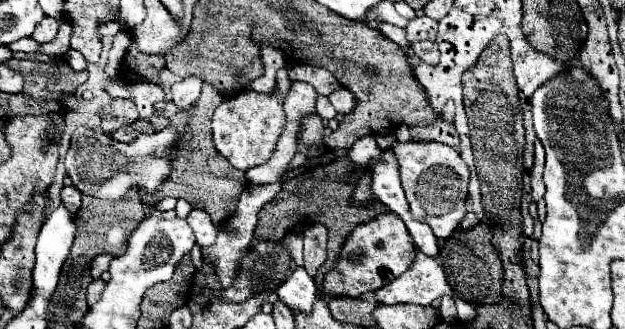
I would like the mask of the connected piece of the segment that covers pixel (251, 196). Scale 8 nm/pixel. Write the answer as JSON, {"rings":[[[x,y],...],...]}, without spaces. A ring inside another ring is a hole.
{"rings":[[[266,183],[266,185],[250,185],[240,201],[238,201],[238,209],[234,213],[234,217],[230,217],[230,231],[218,231],[218,241],[210,247],[210,249],[202,249],[204,255],[208,255],[208,259],[214,263],[214,271],[222,283],[224,289],[230,287],[230,281],[234,281],[234,267],[238,269],[238,257],[242,257],[242,253],[246,253],[246,245],[252,243],[252,233],[254,233],[254,227],[256,227],[256,221],[258,221],[258,211],[262,209],[264,203],[272,201],[282,189],[282,183]]]}

